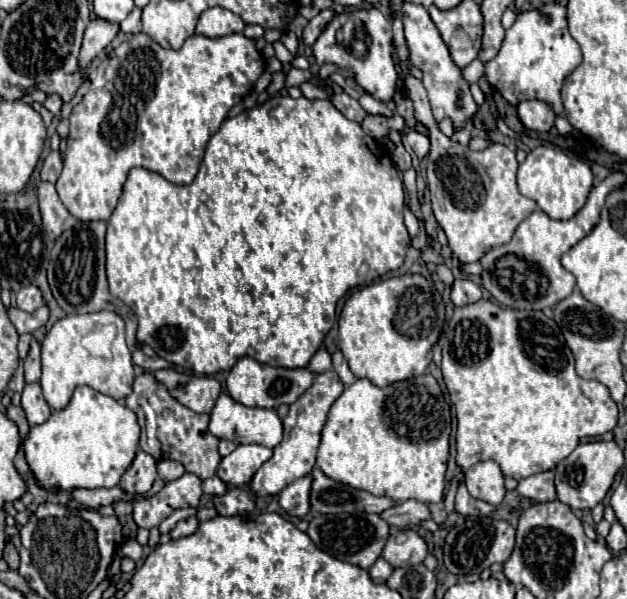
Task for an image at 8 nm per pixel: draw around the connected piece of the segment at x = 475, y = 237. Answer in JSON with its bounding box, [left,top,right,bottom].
[392,20,538,264]

